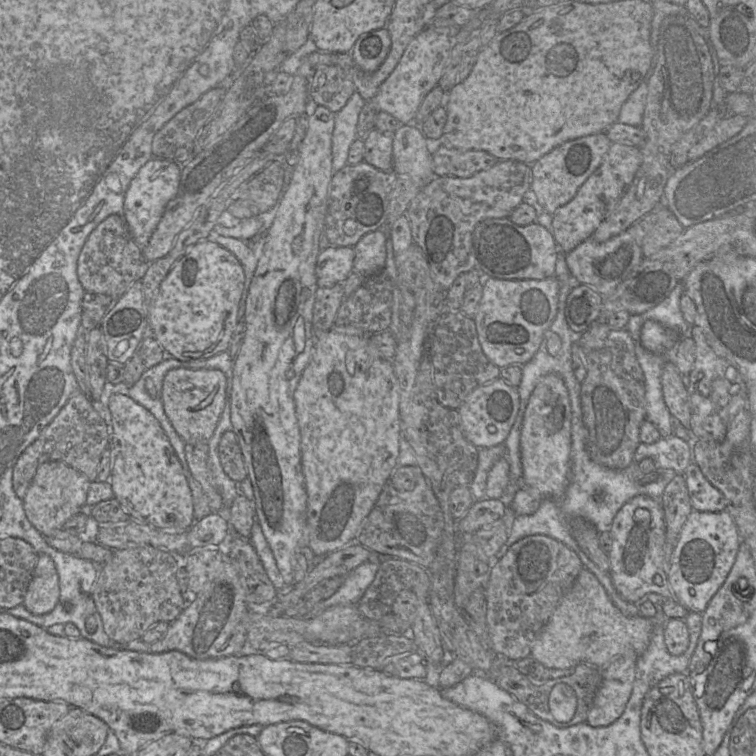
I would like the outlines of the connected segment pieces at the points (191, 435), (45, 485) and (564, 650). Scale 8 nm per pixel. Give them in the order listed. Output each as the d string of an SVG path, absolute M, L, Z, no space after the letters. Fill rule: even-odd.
M176 368L166 374L161 400L165 414L185 444L208 444L225 408L226 388L227 377L216 369Z
M47 461L41 464L22 499L24 512L29 522L42 535L51 534L62 529L63 525L74 515L86 512L86 498L90 482L78 470L62 461Z
M583 568L534 639L531 656L548 669L574 668L579 663L604 668L624 653L642 655L650 643L652 627L651 619L622 614L597 577Z

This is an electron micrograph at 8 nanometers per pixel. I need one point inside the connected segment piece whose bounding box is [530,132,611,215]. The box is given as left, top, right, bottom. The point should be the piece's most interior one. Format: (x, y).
(557, 176)

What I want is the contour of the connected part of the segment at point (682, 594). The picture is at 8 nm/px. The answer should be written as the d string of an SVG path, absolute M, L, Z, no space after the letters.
M692 510L689 514L668 566L669 586L688 611L703 613L727 578L741 544L737 526L728 513Z

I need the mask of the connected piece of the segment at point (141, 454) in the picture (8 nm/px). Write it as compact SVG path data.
M127 394L108 398L111 414L111 484L130 519L169 531L188 531L195 522L192 493L169 439L158 420Z

